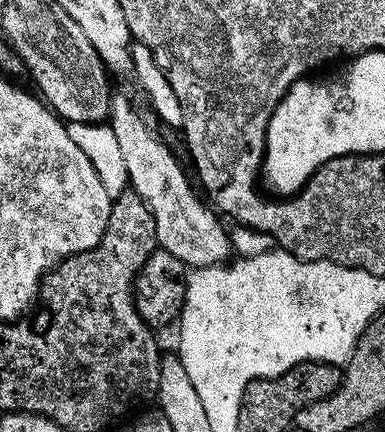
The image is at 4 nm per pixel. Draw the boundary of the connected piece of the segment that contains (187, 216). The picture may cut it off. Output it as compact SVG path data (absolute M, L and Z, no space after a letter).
M121 92L114 93L113 96L111 125L115 140L119 140L123 160L127 163L131 188L145 201L151 208L151 214L155 216L158 247L179 256L179 260L183 260L189 268L228 263L233 246L229 243L228 232L225 231L226 223L208 205L205 207L201 203L201 198L193 191L180 160L169 151L168 144L157 135L156 128L133 107L132 100Z

